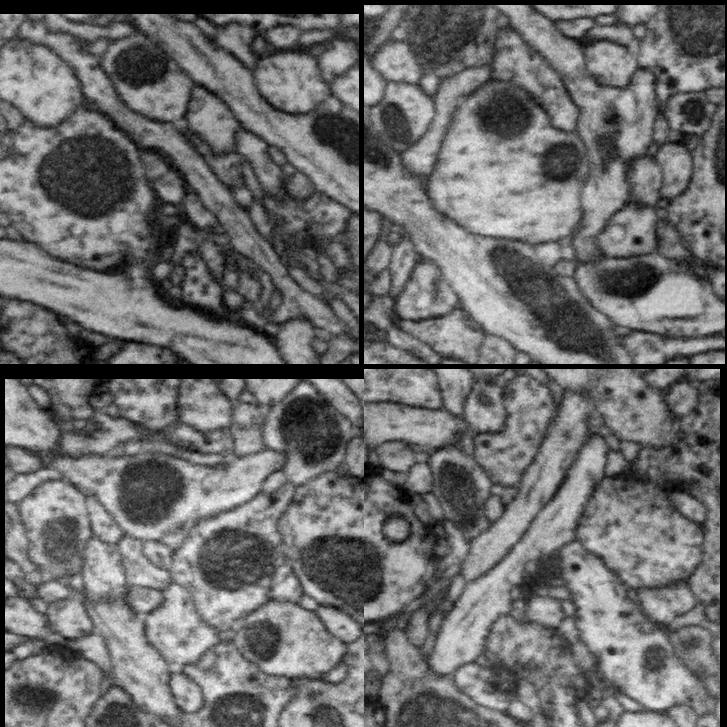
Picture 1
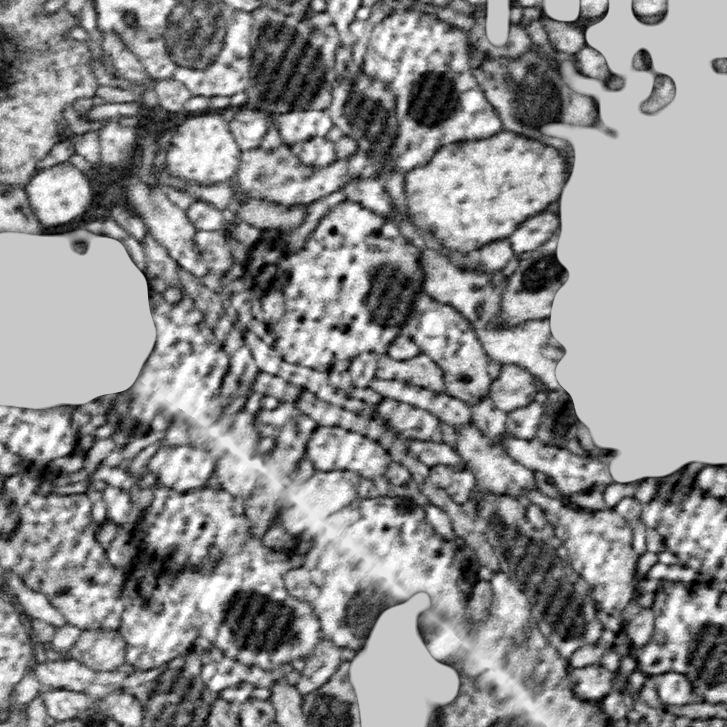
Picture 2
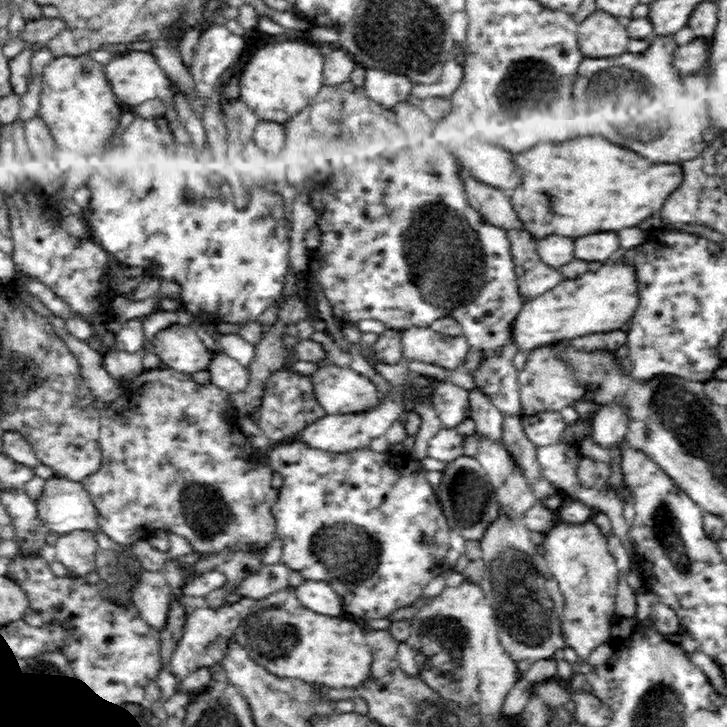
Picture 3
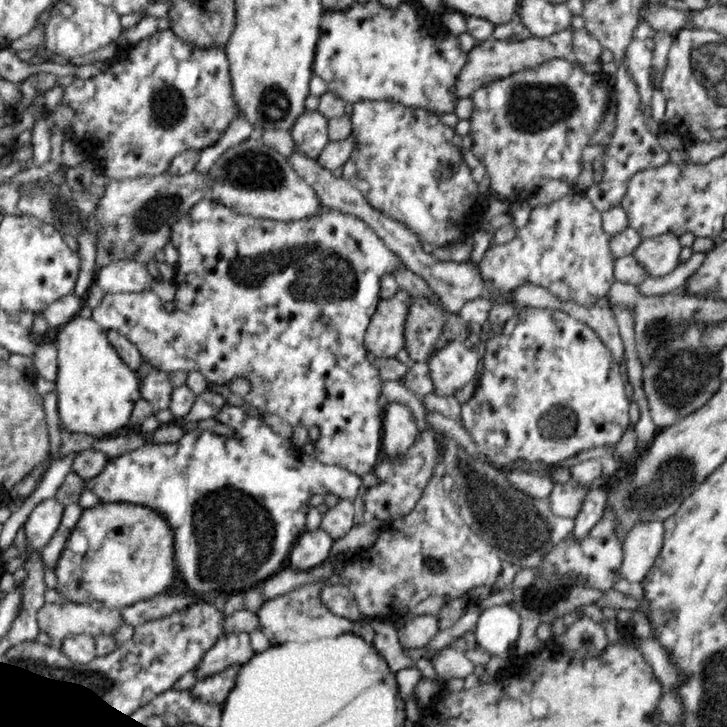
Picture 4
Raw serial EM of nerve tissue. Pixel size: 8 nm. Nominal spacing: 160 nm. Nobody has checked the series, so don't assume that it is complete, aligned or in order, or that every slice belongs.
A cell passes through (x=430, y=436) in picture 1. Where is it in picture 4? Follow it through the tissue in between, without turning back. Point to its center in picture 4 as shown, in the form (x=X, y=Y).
(x=401, y=426)

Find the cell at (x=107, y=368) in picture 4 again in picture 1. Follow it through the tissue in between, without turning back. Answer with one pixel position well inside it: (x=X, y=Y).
(x=293, y=81)

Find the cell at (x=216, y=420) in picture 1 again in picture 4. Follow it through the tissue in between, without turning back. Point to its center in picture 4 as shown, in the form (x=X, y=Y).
(x=312, y=548)

